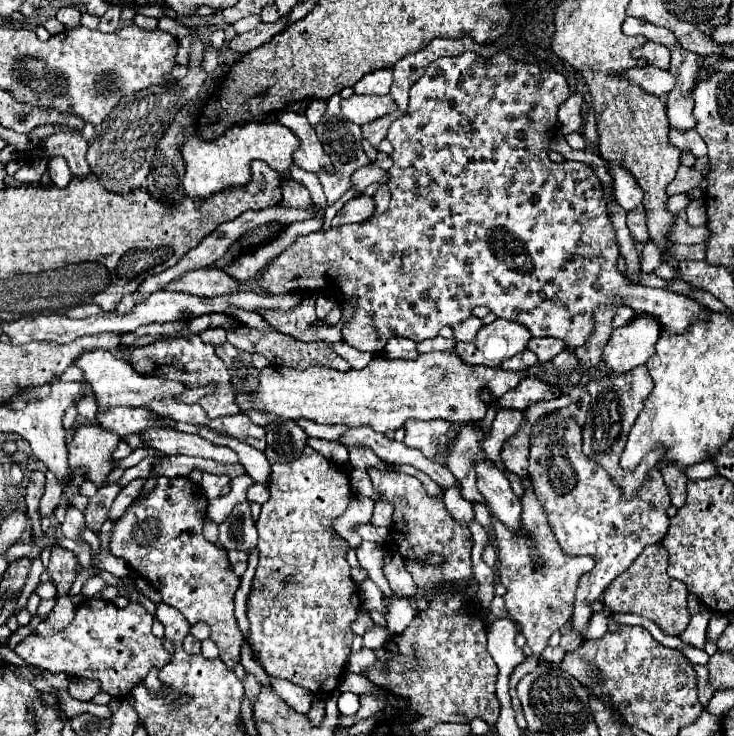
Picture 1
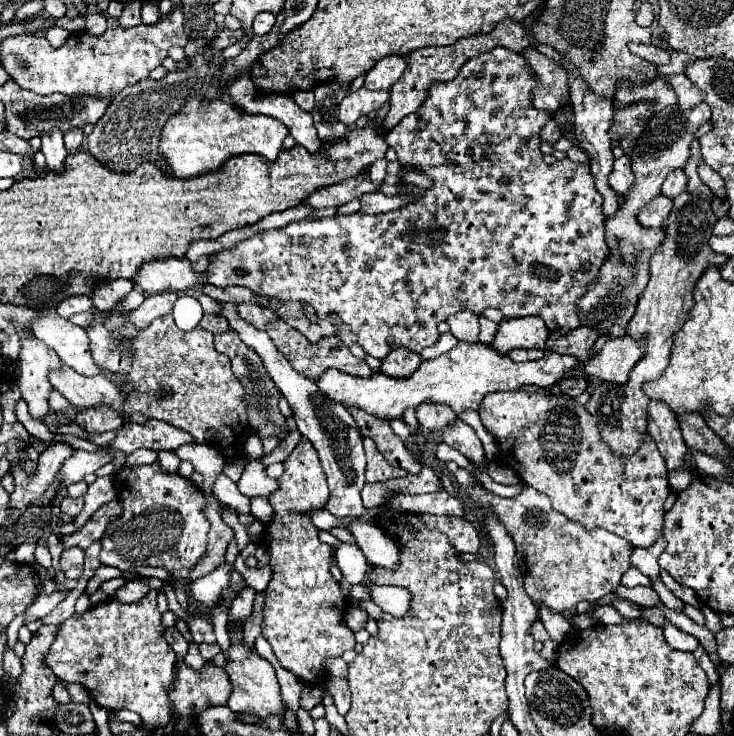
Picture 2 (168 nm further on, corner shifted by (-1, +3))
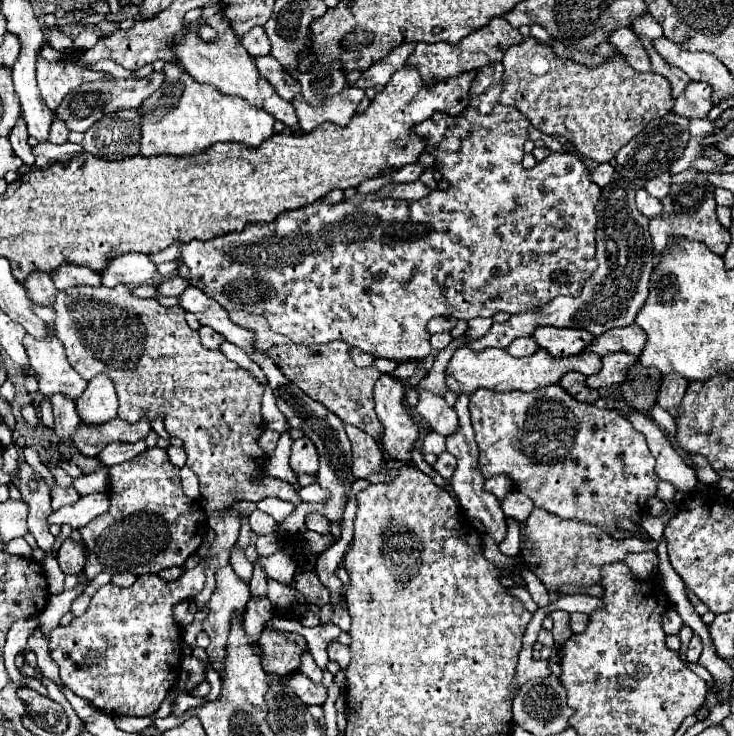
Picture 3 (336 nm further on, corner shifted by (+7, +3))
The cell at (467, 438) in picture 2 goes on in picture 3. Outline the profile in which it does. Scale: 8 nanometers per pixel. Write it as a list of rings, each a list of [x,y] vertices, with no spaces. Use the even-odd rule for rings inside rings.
[[[423,391],[423,395],[419,395],[419,403],[415,409],[429,423],[429,427],[439,435],[451,437],[455,435],[455,431],[459,431],[459,419],[443,397]]]

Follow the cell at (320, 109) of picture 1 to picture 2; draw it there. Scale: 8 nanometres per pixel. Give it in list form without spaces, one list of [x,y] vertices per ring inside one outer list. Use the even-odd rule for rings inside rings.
[[[295,91],[295,93],[293,93],[293,101],[295,101],[303,111],[311,111],[311,109],[313,109],[313,91]]]

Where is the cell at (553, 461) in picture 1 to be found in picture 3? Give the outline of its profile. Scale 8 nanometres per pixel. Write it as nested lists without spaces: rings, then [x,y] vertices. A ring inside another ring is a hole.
[[[559,385],[541,387],[541,389],[535,389],[531,393],[523,393],[523,391],[497,393],[497,391],[489,391],[489,389],[479,389],[479,391],[475,391],[475,395],[471,395],[469,411],[471,411],[473,429],[475,429],[475,441],[479,445],[479,469],[483,473],[483,477],[493,477],[493,475],[505,473],[507,477],[511,477],[511,481],[515,483],[515,487],[521,493],[525,493],[527,497],[533,499],[535,507],[541,507],[541,509],[545,509],[549,513],[555,513],[563,519],[575,519],[575,521],[583,521],[583,523],[591,523],[591,525],[601,523],[601,525],[607,525],[611,529],[617,529],[617,525],[615,525],[617,519],[633,519],[635,515],[645,513],[647,511],[647,501],[657,493],[659,477],[655,473],[655,457],[651,455],[643,433],[635,431],[631,427],[631,423],[625,417],[621,417],[617,411],[603,411],[603,409],[597,409],[593,405],[579,403],[567,391],[563,391]]]

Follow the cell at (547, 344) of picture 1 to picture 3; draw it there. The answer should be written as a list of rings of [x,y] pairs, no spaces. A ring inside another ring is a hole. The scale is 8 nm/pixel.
[[[633,323],[633,325],[617,327],[617,329],[611,329],[611,331],[599,335],[595,339],[595,343],[591,343],[591,347],[583,349],[583,353],[593,353],[599,357],[605,357],[615,351],[629,351],[639,357],[645,341],[647,341],[647,337],[643,335],[643,329]]]

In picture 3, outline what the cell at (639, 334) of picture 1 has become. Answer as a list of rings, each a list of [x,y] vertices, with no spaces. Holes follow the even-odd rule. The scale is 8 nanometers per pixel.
[[[617,351],[613,355],[605,355],[601,359],[603,367],[599,373],[587,377],[587,385],[593,387],[593,389],[599,389],[599,387],[611,387],[611,385],[617,385],[617,383],[623,383],[627,379],[627,373],[629,373],[629,367],[637,361],[635,355],[627,355],[627,351]]]

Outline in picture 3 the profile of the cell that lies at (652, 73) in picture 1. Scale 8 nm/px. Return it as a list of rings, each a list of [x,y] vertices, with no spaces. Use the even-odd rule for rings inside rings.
[[[691,81],[685,91],[675,99],[675,107],[673,113],[681,115],[681,117],[705,117],[709,113],[709,109],[713,107],[711,103],[711,85],[707,87],[707,83],[699,83],[699,81]]]

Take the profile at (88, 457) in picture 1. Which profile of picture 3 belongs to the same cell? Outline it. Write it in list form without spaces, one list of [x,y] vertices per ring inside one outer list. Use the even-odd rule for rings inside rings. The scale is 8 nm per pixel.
[[[97,375],[75,401],[77,415],[85,425],[103,425],[117,417],[117,395],[109,377]]]

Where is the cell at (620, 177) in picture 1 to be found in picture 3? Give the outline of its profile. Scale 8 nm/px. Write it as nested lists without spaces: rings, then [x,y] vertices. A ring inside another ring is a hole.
[[[599,163],[599,165],[593,169],[591,179],[593,179],[599,187],[605,187],[605,185],[613,179],[613,173],[615,173],[615,169],[613,169],[611,163]]]

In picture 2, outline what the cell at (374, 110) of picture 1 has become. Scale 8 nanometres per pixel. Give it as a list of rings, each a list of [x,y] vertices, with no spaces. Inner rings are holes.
[[[361,87],[359,91],[349,93],[341,105],[339,105],[339,121],[345,125],[355,125],[355,121],[361,115],[371,115],[373,111],[381,109],[387,101],[387,91],[369,91],[367,87]]]

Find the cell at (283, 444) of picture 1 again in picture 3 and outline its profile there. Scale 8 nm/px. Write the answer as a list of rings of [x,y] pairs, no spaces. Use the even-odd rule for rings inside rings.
[[[201,327],[199,335],[201,335],[201,343],[207,349],[219,349],[221,343],[223,343],[223,335],[219,335],[217,331],[213,331],[211,327]]]

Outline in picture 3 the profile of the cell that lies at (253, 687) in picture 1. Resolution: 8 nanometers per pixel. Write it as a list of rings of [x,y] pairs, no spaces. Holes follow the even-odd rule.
[[[255,563],[255,567],[253,567],[253,577],[251,577],[251,581],[249,581],[249,591],[251,591],[251,595],[253,595],[255,599],[267,595],[267,575],[265,575],[263,567],[257,565],[257,563]]]

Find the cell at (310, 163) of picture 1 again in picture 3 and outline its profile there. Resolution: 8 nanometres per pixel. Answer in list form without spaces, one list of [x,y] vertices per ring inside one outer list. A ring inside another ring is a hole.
[[[225,31],[219,33],[217,41],[213,43],[205,43],[199,39],[199,35],[189,33],[181,39],[179,45],[175,45],[175,57],[179,61],[179,65],[197,81],[203,85],[213,85],[217,91],[221,91],[223,95],[233,95],[233,97],[241,97],[247,99],[251,105],[267,111],[269,115],[273,115],[275,119],[283,121],[285,127],[289,127],[291,131],[295,131],[295,135],[301,135],[301,127],[295,115],[295,109],[289,101],[281,99],[275,89],[271,87],[271,83],[267,83],[267,79],[263,79],[253,63],[253,57],[247,55],[245,47],[235,39],[233,31]]]

